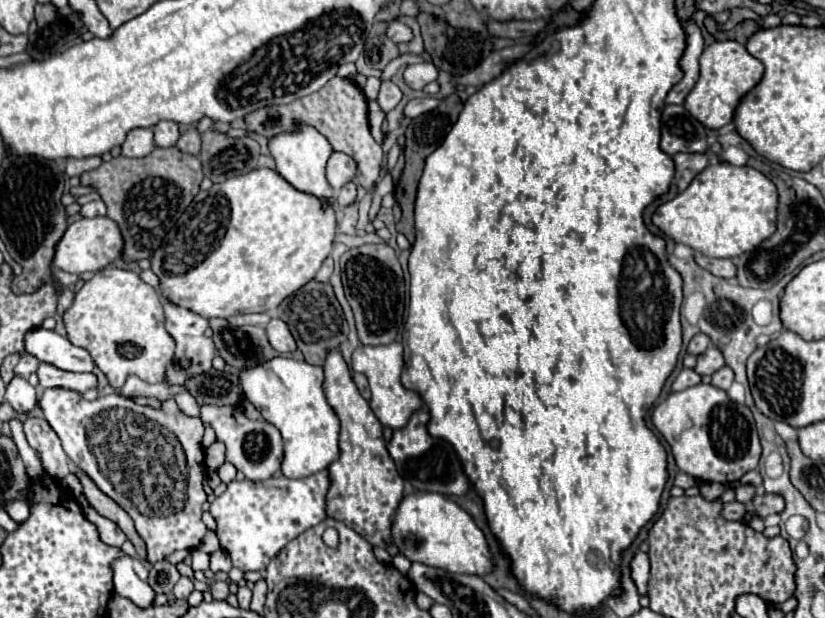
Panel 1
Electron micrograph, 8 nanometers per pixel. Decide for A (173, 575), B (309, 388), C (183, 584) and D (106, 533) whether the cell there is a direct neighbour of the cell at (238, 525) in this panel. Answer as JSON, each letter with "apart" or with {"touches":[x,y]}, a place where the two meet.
{"A":"apart","B":{"touches":[303,477]},"C":"apart","D":"apart"}

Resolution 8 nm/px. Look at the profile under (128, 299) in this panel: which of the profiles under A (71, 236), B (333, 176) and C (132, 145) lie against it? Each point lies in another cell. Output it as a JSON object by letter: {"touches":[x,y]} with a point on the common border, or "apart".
{"A":{"touches":[102,268]},"B":"apart","C":"apart"}

